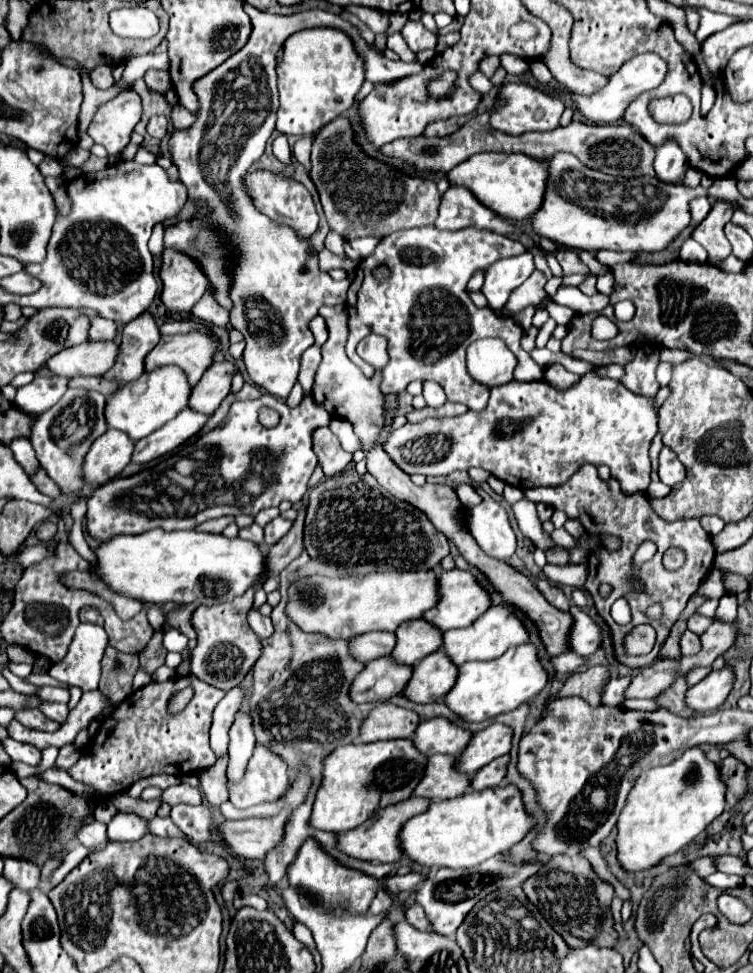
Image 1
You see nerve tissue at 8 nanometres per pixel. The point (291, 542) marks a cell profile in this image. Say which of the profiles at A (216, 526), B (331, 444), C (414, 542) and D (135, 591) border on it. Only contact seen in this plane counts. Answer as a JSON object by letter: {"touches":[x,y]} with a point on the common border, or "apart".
{"A":"apart","B":"apart","C":{"touches":[303,527]},"D":{"touches":[266,563]}}

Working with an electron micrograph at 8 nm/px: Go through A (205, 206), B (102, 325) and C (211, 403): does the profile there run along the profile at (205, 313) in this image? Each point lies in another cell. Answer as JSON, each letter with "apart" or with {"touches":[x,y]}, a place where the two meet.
{"A":{"touches":[229,319]},"B":"apart","C":"apart"}

